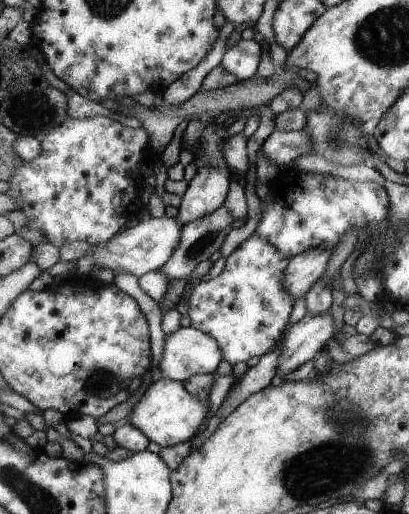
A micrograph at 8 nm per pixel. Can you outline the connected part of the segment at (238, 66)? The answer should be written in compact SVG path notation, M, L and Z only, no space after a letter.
M233 37L224 50L219 64L238 81L242 81L256 72L260 53L262 47L253 39Z

